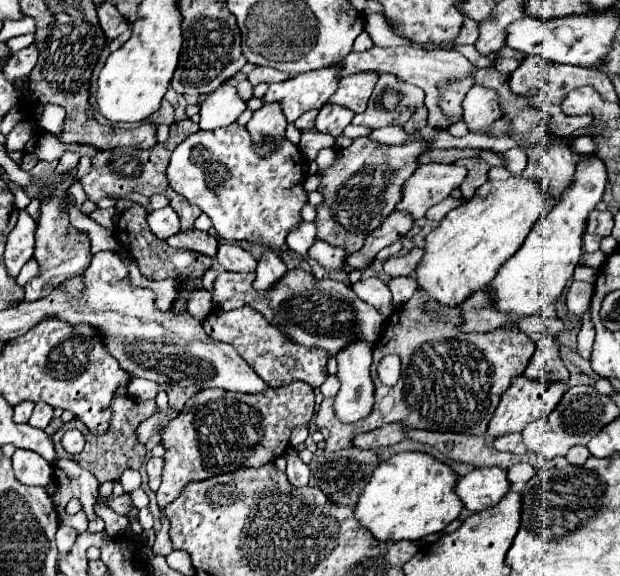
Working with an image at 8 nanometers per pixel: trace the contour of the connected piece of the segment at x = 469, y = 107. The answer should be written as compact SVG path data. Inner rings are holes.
M474 85L466 93L462 109L464 109L464 123L468 125L470 131L476 133L486 133L492 121L496 121L502 113L496 93L482 85Z

